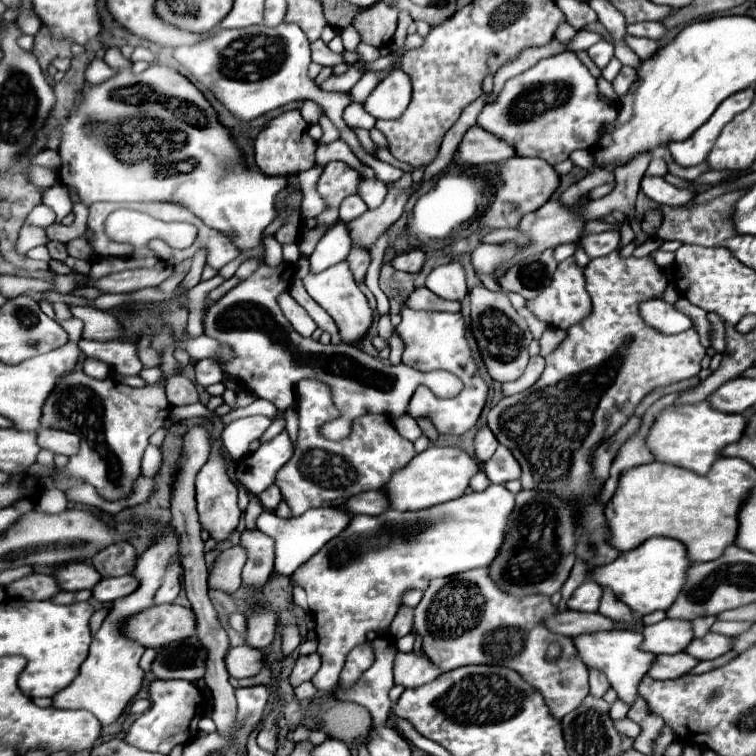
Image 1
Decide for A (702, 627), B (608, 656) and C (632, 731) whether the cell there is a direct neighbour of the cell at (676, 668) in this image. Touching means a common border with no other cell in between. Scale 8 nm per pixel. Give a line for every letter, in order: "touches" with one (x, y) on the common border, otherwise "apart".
A: apart
B: touches (650, 665)
C: apart

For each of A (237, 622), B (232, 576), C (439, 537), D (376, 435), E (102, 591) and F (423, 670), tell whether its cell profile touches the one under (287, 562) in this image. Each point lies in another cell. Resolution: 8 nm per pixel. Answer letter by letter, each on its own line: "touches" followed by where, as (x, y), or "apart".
A: apart
B: apart
C: touches (322, 546)
D: touches (315, 507)
E: apart
F: apart

